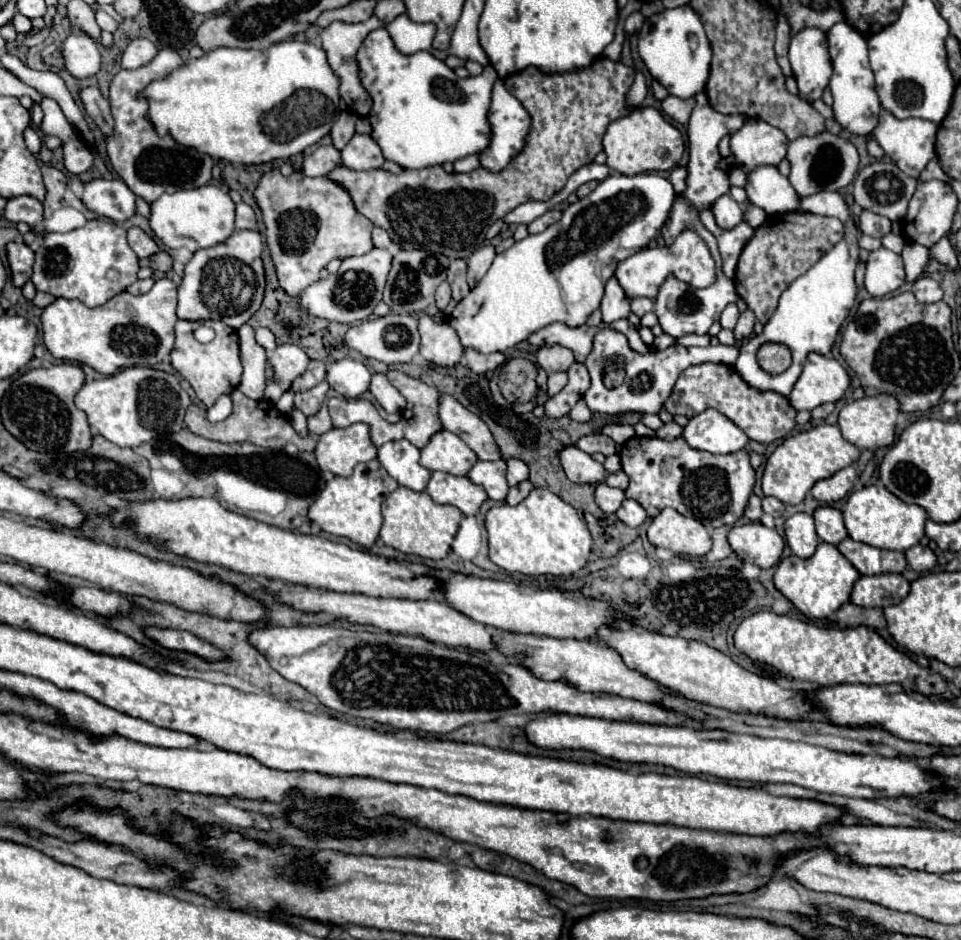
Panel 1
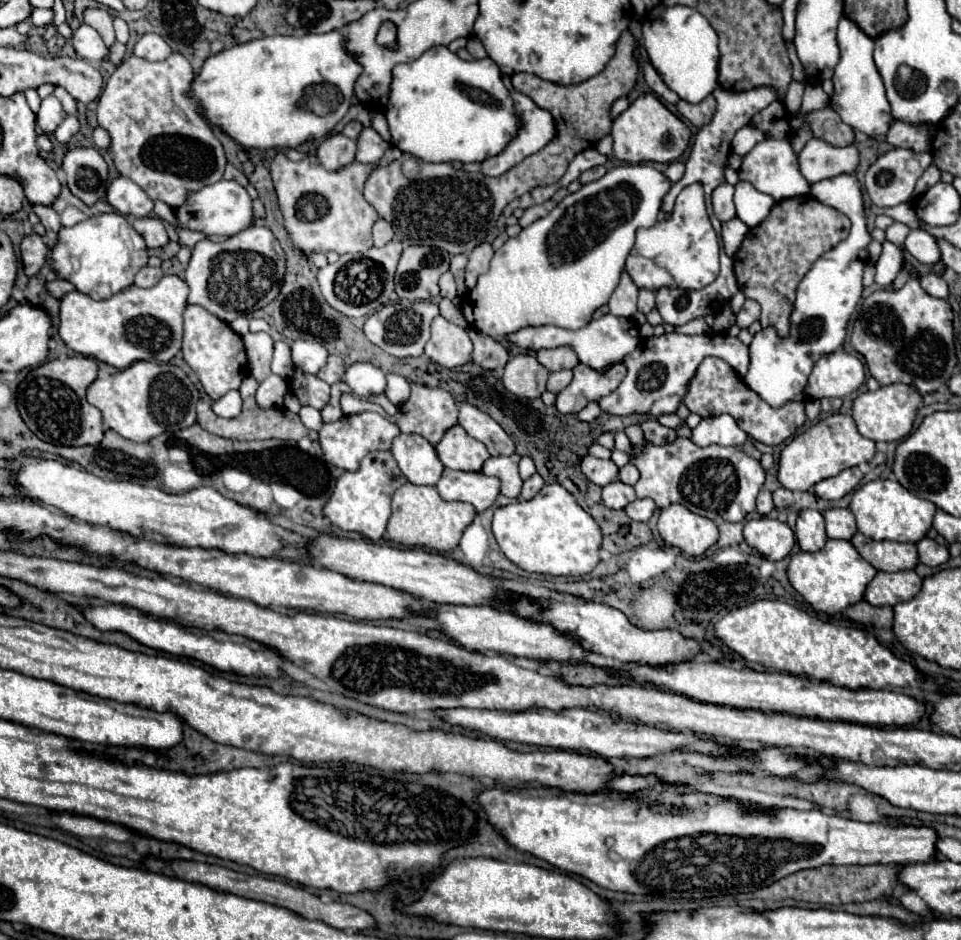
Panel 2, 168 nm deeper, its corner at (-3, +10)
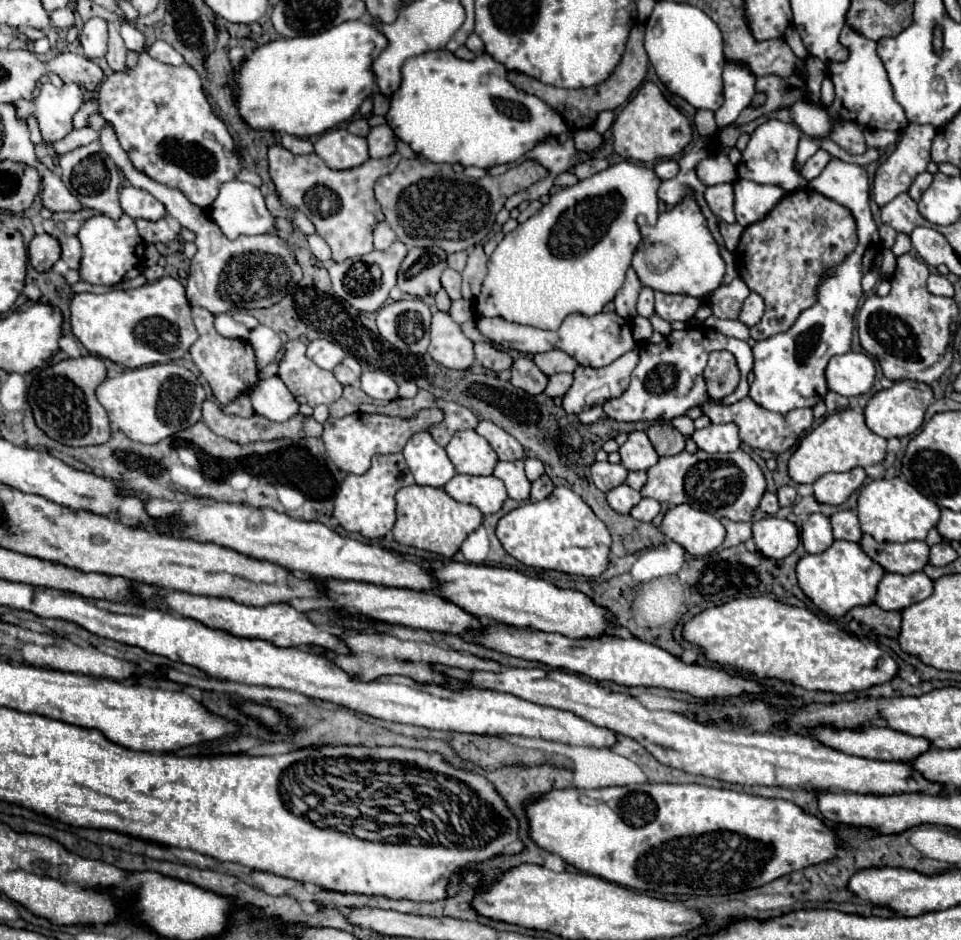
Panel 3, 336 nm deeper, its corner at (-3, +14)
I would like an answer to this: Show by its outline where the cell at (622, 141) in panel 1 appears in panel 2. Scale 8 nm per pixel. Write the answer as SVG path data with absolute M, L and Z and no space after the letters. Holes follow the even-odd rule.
M645 93L637 97L629 105L629 109L625 109L613 121L611 137L613 137L613 155L625 163L647 163L647 161L671 163L679 159L687 149L691 131L659 99L655 99L651 93Z

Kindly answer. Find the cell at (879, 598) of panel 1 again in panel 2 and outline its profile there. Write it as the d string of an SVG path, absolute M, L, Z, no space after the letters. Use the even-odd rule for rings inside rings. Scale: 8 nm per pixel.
M913 569L897 573L879 571L865 589L865 601L877 607L881 605L893 607L895 603L915 597L919 589L921 589L921 577Z

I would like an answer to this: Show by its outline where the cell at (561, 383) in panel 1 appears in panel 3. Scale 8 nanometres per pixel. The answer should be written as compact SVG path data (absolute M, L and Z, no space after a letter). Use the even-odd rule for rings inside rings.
M557 373L553 377L549 377L549 385L545 389L545 395L549 397L563 397L567 393L567 389L573 383L573 375L571 373Z

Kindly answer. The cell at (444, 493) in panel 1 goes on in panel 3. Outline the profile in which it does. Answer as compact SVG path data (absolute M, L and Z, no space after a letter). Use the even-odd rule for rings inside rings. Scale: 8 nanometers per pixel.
M457 473L445 487L443 487L455 501L469 503L481 509L483 515L497 513L507 499L507 491L501 479L489 477L471 477Z

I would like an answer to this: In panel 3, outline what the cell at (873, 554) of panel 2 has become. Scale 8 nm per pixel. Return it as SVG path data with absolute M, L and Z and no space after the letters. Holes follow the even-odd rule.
M863 535L861 547L889 573L911 575L915 571L923 571L923 567L929 563L929 545L925 541L877 543L871 535Z

